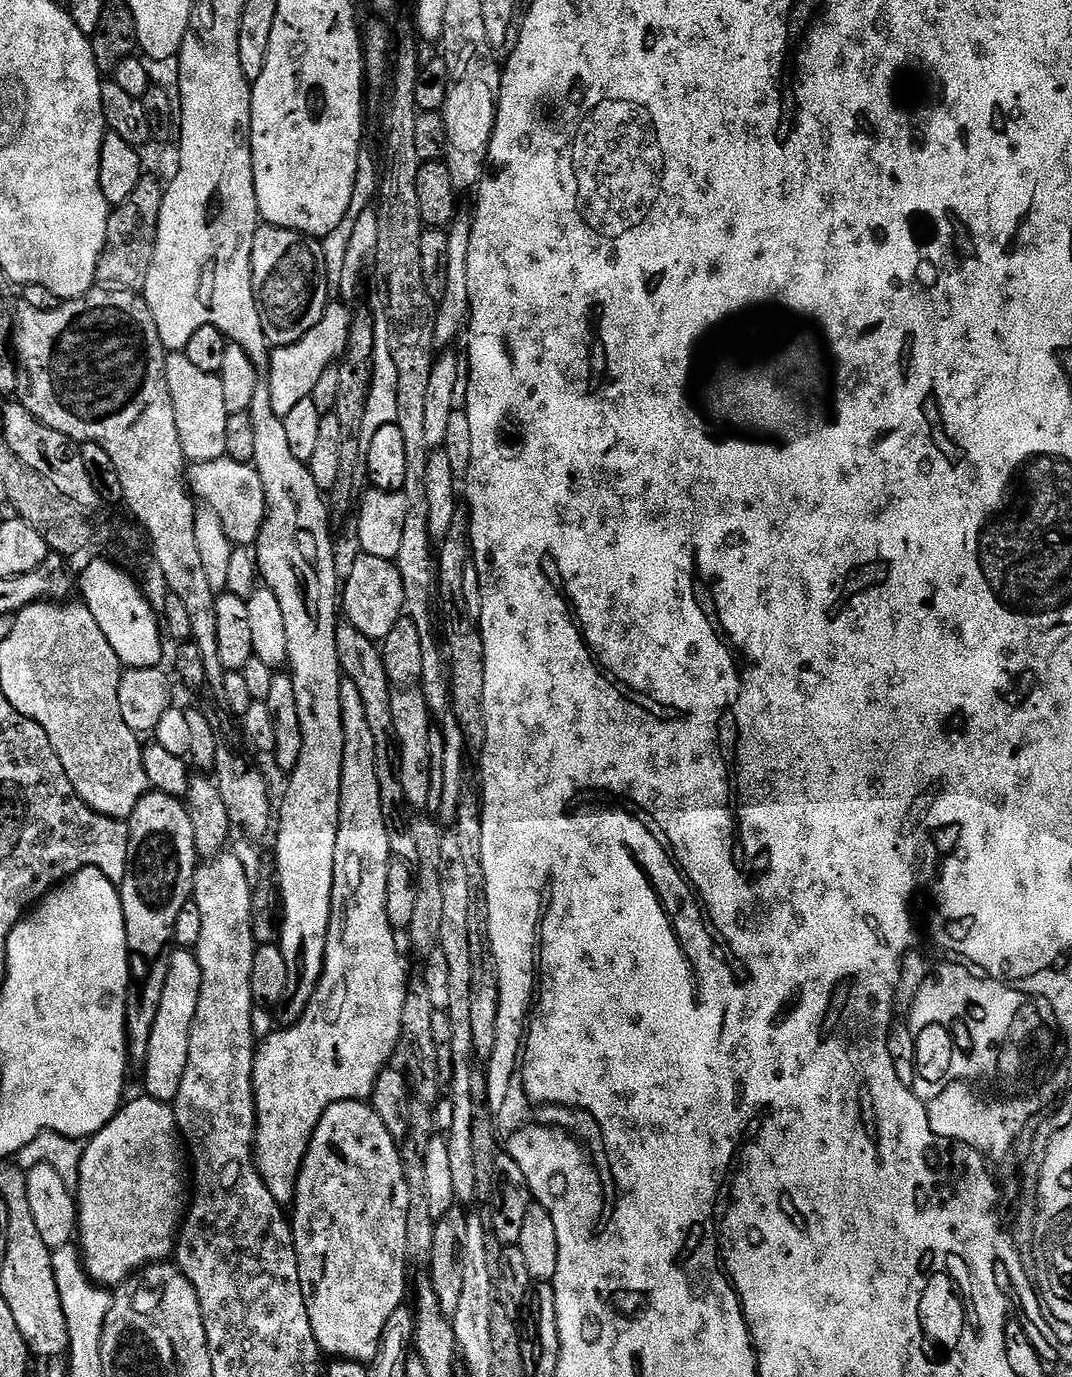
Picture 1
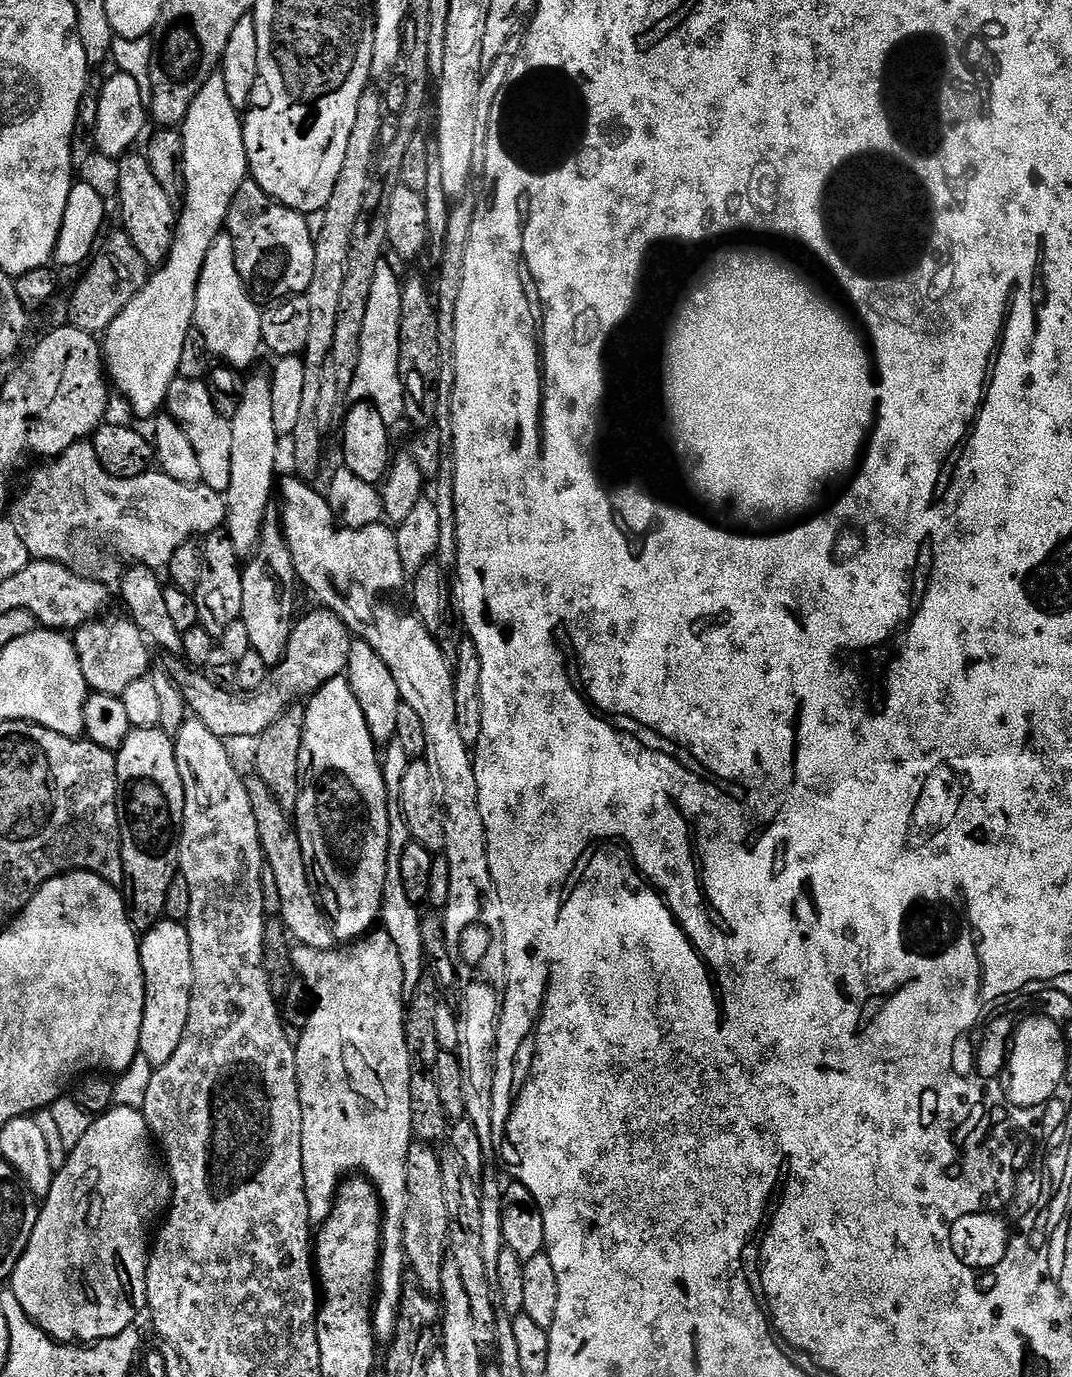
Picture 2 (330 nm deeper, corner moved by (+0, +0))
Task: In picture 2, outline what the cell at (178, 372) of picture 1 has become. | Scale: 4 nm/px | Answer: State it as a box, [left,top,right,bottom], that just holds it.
[167,378,234,493]

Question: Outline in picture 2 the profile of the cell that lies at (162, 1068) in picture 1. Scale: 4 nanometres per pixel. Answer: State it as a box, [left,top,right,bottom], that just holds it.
[140,918,194,1070]

